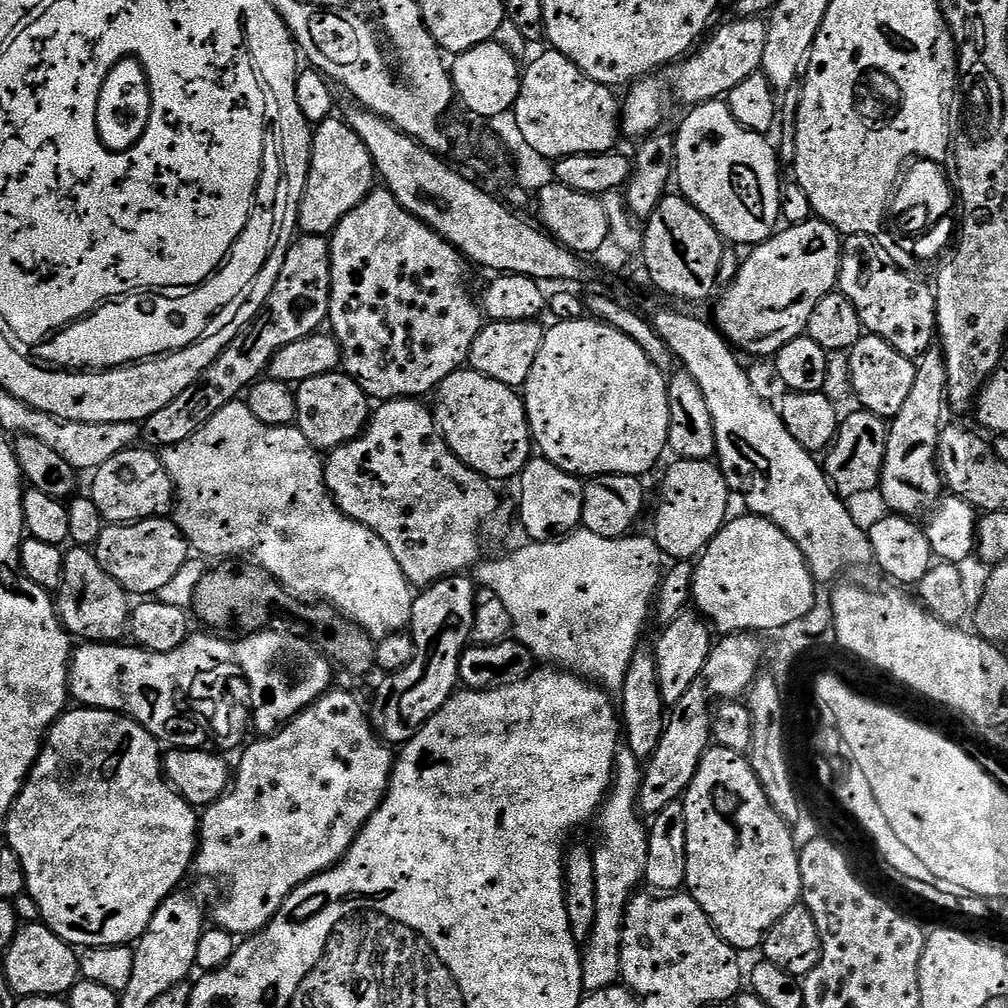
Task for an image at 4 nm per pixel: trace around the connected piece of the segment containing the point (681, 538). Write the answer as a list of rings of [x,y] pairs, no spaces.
[[[676,458],[671,462],[660,488],[660,505],[656,508],[656,544],[669,561],[695,561],[729,519],[730,489],[724,473],[712,460]]]

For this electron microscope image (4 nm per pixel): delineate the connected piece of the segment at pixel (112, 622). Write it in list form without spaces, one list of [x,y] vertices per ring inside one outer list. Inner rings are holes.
[[[72,546],[65,551],[64,569],[62,570],[62,586],[59,592],[54,596],[56,610],[60,614],[60,620],[64,623],[64,629],[68,631],[69,636],[79,638],[84,642],[120,642],[125,639],[126,633],[130,628],[130,617],[132,615],[133,605],[130,601],[129,593],[124,591],[124,587],[96,560],[96,553],[88,546]]]

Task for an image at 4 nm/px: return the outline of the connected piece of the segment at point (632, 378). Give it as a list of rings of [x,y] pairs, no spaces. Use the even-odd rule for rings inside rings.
[[[585,318],[582,320],[562,320],[553,323],[553,328],[549,327],[545,331],[542,338],[542,350],[538,350],[538,358],[534,358],[534,366],[530,369],[530,378],[526,378],[524,387],[522,389],[522,395],[524,398],[524,409],[528,415],[528,425],[532,431],[532,438],[535,447],[538,449],[539,455],[545,460],[554,462],[554,466],[558,466],[562,470],[569,472],[571,476],[579,476],[581,478],[591,478],[593,476],[638,476],[643,477],[644,472],[648,472],[656,463],[660,460],[660,455],[666,452],[668,448],[668,427],[670,426],[670,406],[668,405],[668,380],[665,373],[658,370],[658,366],[654,366],[654,362],[650,362],[650,358],[646,358],[646,354],[642,354],[642,346],[638,346],[638,342],[630,342],[630,338],[626,334],[622,334],[618,330],[614,330],[614,326],[606,326],[600,320],[593,320],[591,318]]]

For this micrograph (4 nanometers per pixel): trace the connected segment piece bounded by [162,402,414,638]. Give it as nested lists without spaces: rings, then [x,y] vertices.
[[[233,402],[222,406],[198,434],[186,438],[186,442],[178,442],[176,446],[163,449],[162,459],[166,470],[176,487],[176,502],[174,505],[174,519],[182,534],[188,539],[189,545],[196,548],[204,556],[220,556],[216,558],[251,558],[260,567],[265,568],[271,576],[279,580],[289,592],[300,598],[315,598],[332,607],[352,620],[359,628],[364,628],[374,638],[389,636],[391,632],[399,632],[409,627],[412,618],[412,602],[414,599],[413,585],[402,574],[398,562],[394,562],[394,554],[390,554],[390,546],[378,538],[365,524],[352,520],[333,502],[324,485],[324,460],[321,453],[310,442],[306,442],[306,434],[295,426],[266,426],[266,422],[258,422],[254,414],[248,409],[247,403]]]

